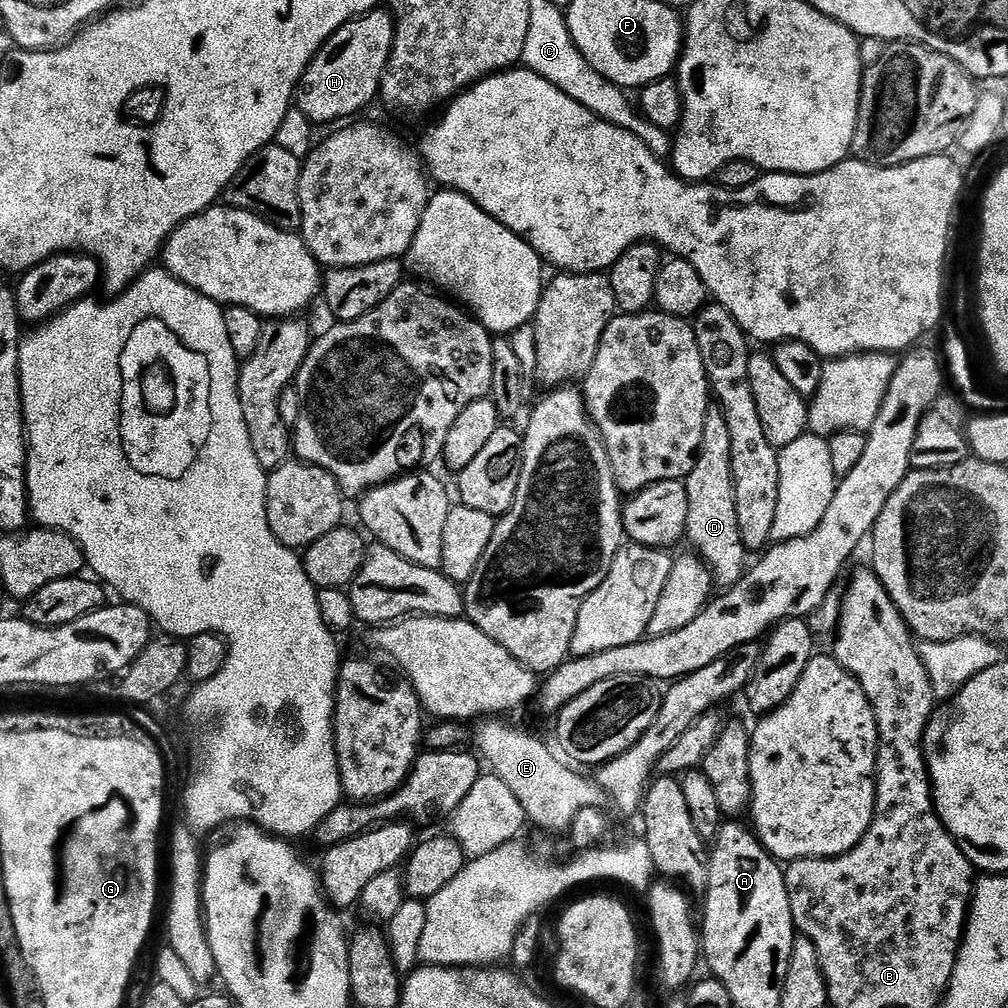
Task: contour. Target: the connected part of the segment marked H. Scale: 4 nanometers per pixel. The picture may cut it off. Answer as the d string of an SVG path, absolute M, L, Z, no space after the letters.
M373 10L342 25L308 64L294 93L294 106L313 125L347 121L380 95L380 83L394 46L396 22L391 11Z

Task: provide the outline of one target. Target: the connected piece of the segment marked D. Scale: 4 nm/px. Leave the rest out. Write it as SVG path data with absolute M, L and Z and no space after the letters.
M709 407L694 470L690 470L684 485L690 502L690 514L686 514L687 543L696 547L693 548L695 555L711 570L713 581L721 589L730 588L744 577L746 549L738 530L736 479L732 477L730 462L730 429L726 427L726 418L719 407Z

